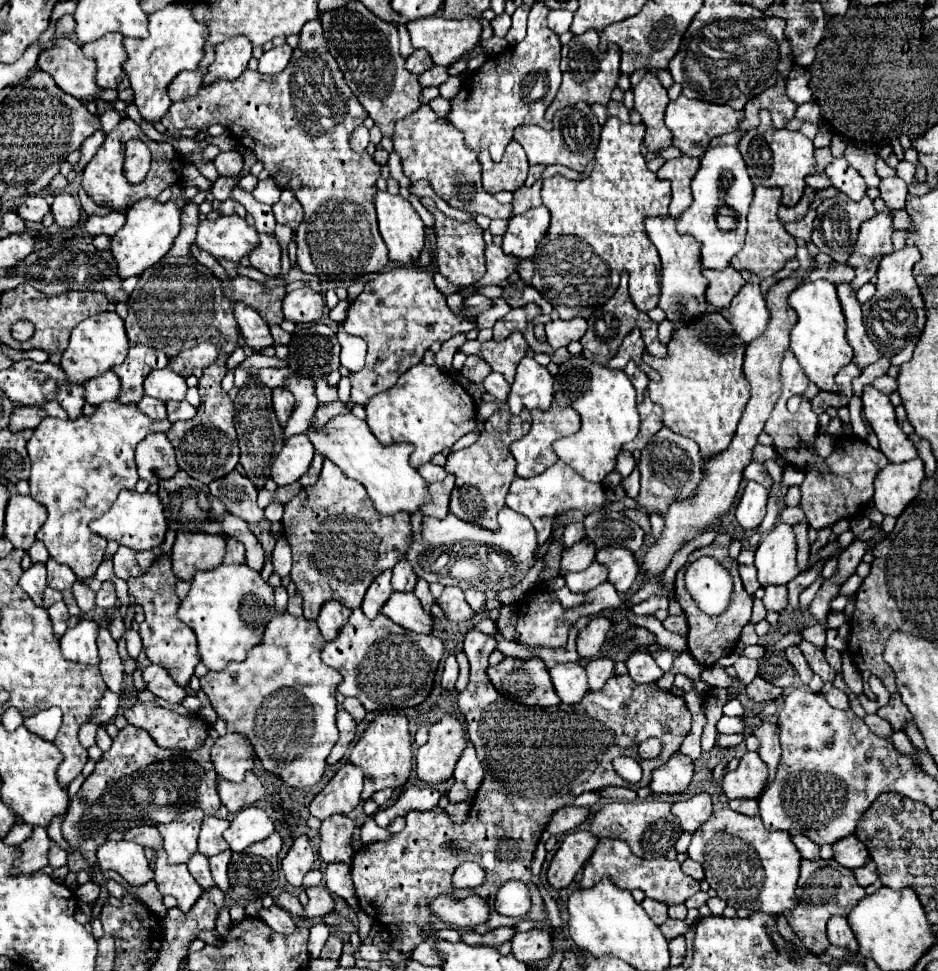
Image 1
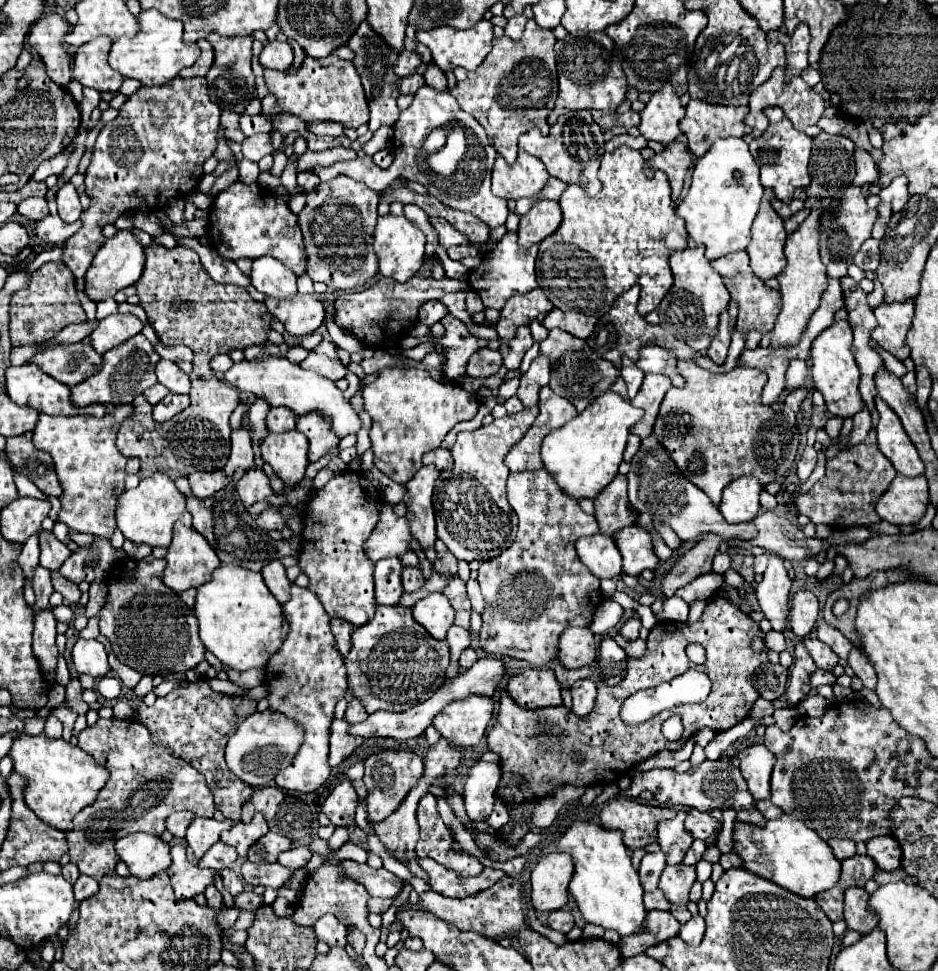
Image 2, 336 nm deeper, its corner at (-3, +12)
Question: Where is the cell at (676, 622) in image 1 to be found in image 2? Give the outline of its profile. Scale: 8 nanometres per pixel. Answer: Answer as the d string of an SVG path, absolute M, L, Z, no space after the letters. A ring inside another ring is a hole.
M707 572L703 576L695 578L691 584L679 588L677 596L681 596L687 604L691 604L695 600L707 600L707 598L711 598L719 590L721 584L723 584L723 576L721 574Z

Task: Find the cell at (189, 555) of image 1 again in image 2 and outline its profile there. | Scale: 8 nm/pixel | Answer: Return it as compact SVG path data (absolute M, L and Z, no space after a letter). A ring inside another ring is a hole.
M177 522L175 528L173 528L173 542L169 546L165 560L167 560L167 566L165 566L165 572L163 572L163 582L165 582L165 586L175 590L177 594L185 592L189 588L199 588L205 582L209 582L211 572L215 568L219 568L219 564L221 564L215 550L207 544L207 540L197 530L187 528L181 522Z

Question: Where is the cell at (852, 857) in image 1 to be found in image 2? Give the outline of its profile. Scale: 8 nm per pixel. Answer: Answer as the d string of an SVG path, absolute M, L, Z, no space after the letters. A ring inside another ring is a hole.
M879 836L867 842L867 854L875 860L879 870L895 870L901 866L901 846L893 836Z

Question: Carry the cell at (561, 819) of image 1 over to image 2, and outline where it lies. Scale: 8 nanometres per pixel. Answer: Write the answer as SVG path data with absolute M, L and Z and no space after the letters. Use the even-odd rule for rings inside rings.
M705 760L703 764L699 766L691 766L687 772L683 774L677 774L675 770L671 768L663 768L663 770L649 770L649 772L643 772L643 774L637 774L633 776L632 783L625 791L620 790L619 794L623 793L624 796L630 798L637 798L643 792L643 790L649 790L655 794L655 798L659 802L671 802L671 804L681 804L681 806L689 806L689 808L697 808L701 812L711 812L715 808L719 810L727 810L727 808L733 808L735 812L741 812L745 810L745 820L743 822L749 822L749 824L755 824L755 826L765 826L765 818L763 814L755 808L753 808L753 796L751 792L747 790L747 784L741 776L741 770L731 766L727 760Z

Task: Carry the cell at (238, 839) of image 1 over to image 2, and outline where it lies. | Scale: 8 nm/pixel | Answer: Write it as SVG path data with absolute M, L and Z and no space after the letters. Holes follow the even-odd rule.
M255 814L253 822L249 822L249 824L237 822L231 830L223 832L221 842L233 846L233 848L237 850L237 854L239 854L241 858L245 858L245 856L247 856L247 850L249 850L261 836L265 836L267 830L269 830L269 828L267 828L263 816Z

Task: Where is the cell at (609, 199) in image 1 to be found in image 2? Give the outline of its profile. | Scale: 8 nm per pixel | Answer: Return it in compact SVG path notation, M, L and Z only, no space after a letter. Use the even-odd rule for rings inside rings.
M619 146L615 152L605 154L599 168L599 180L603 184L601 192L591 198L579 184L571 184L561 196L559 204L563 210L563 222L559 230L539 244L537 256L537 280L539 288L547 292L549 300L555 308L563 312L587 312L591 316L605 316L613 304L613 300L629 290L631 286L641 286L641 298L637 304L637 312L647 316L653 312L663 296L669 292L673 284L673 274L669 268L669 256L675 250L687 248L687 232L681 218L675 216L671 206L671 188L667 176L657 172L655 178L647 178L643 172L643 156L639 150L631 150L629 146Z

